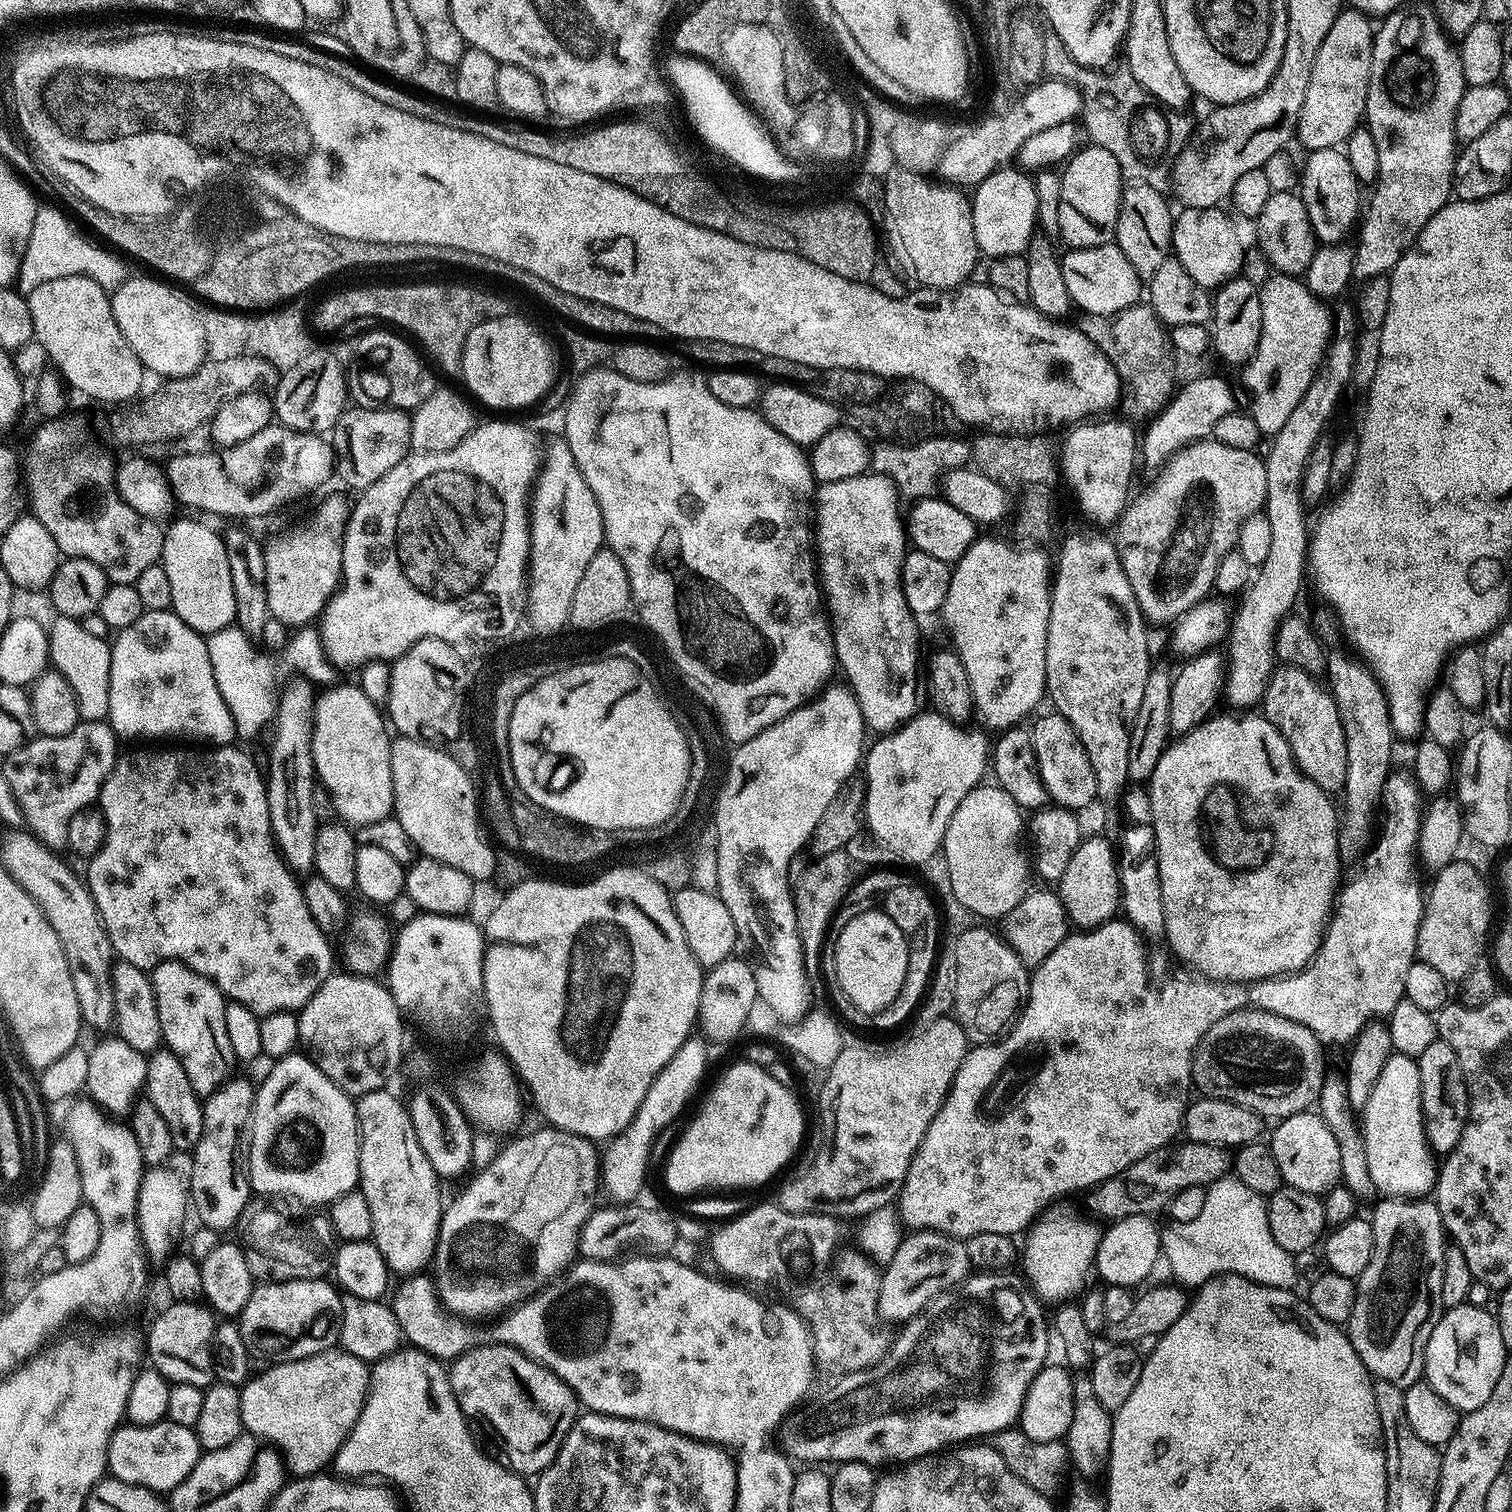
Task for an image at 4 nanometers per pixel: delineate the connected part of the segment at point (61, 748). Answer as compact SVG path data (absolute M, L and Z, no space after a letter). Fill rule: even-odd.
M81 722L76 725L70 734L61 736L37 735L26 746L8 753L3 757L2 770L6 774L6 782L10 782L10 790L14 790L14 798L24 815L27 829L53 850L68 848L68 827L70 818L78 814L78 810L95 805L100 798L100 791L106 778L112 773L116 765L118 737L112 730L112 725L107 722Z

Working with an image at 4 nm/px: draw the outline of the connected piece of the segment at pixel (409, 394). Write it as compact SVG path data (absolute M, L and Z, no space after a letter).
M392 330L384 331L388 332L368 332L360 341L355 341L355 359L350 365L350 372L352 371L356 376L376 376L381 372L392 383L391 407L414 410L426 398L430 398L432 392L436 391L438 381L432 377L433 369L427 363L424 365L420 361L421 353L419 351L416 353L407 344L409 341L403 335Z

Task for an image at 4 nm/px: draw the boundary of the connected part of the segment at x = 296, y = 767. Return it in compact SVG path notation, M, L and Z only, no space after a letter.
M296 678L279 695L276 709L274 729L276 737L272 740L272 753L266 764L267 806L270 807L271 830L273 840L276 841L277 851L284 859L284 863L293 873L310 872L315 867L314 846L317 845L317 830L320 827L315 818L313 794L316 789L315 768L312 758L312 710L316 705L317 689L312 681Z

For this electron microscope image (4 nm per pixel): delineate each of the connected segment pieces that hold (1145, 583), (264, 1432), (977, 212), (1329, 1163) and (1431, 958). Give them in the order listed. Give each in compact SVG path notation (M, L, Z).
M1211 438L1198 440L1195 444L1183 448L1177 456L1173 456L1171 463L1153 479L1157 480L1136 501L1133 499L1125 507L1118 523L1115 525L1115 528L1117 527L1116 536L1114 535L1116 553L1120 555L1120 561L1126 570L1126 576L1130 578L1130 586L1134 590L1137 606L1140 607L1140 611L1144 613L1145 617L1148 617L1151 621L1152 619L1168 620L1171 616L1180 618L1185 612L1190 611L1195 604L1203 601L1209 595L1207 592L1211 593L1213 591L1212 583L1214 582L1214 574L1218 574L1218 562L1222 562L1222 558L1227 552L1235 549L1242 522L1246 522L1246 518L1250 518L1250 514L1261 511L1264 506L1266 470L1264 469L1264 460L1261 457L1256 457L1256 455L1255 451L1247 452L1246 450L1234 450L1234 446L1222 446L1222 442Z
M337 1346L327 1348L324 1352L314 1354L310 1358L291 1360L285 1364L273 1364L265 1369L265 1372L257 1371L240 1388L244 1432L255 1436L265 1445L275 1448L282 1457L284 1468L293 1477L315 1476L323 1473L327 1469L324 1467L337 1459L338 1450L345 1444L346 1438L352 1433L352 1428L362 1414L368 1397L369 1365Z
M1016 166L991 172L977 186L976 193L970 196L976 247L983 255L985 252L988 258L1021 255L1038 228L1038 202L1033 177Z
M1315 1111L1299 1112L1283 1117L1272 1132L1270 1147L1274 1162L1278 1162L1281 1181L1287 1187L1303 1192L1323 1194L1330 1188L1337 1187L1340 1180L1340 1155L1338 1142L1330 1134L1330 1126Z
M1453 862L1435 873L1436 881L1432 889L1427 889L1424 916L1420 919L1420 929L1416 939L1416 955L1426 966L1434 966L1442 978L1449 982L1459 982L1470 970L1481 963L1486 945L1489 943L1488 927L1492 924L1492 900L1488 897L1488 888L1480 877L1480 872L1472 864Z

